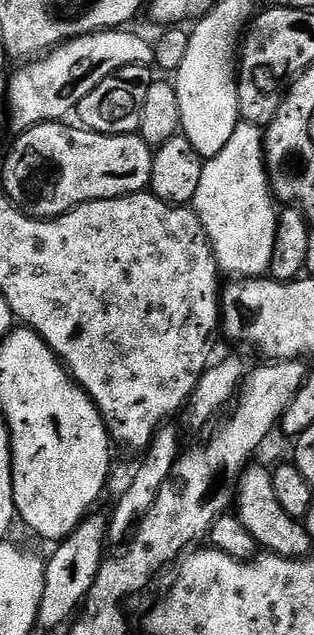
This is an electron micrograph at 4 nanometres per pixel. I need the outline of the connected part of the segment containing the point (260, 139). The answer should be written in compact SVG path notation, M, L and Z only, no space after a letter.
M241 123L234 130L234 134L230 137L230 142L226 142L225 148L216 155L207 157L204 161L204 169L202 170L202 178L198 181L198 194L194 194L191 207L198 214L198 218L202 222L202 226L206 230L208 239L212 241L212 249L216 255L216 262L220 266L221 273L227 274L232 278L260 278L271 269L272 259L274 258L274 238L276 237L276 217L278 215L278 204L274 199L272 191L272 181L268 179L268 165L264 162L264 138L265 133L262 131L261 125Z

